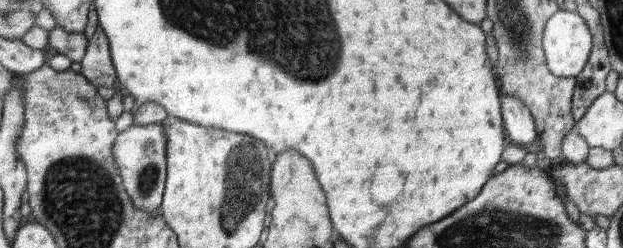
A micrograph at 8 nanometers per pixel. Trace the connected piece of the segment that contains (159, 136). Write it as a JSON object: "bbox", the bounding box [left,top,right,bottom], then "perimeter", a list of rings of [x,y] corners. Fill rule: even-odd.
{"bbox":[113,122,167,214],"perimeter":[[[163,122],[151,125],[132,124],[118,133],[113,144],[113,157],[122,176],[122,185],[135,208],[154,214],[162,205],[166,183],[167,139]]]}

